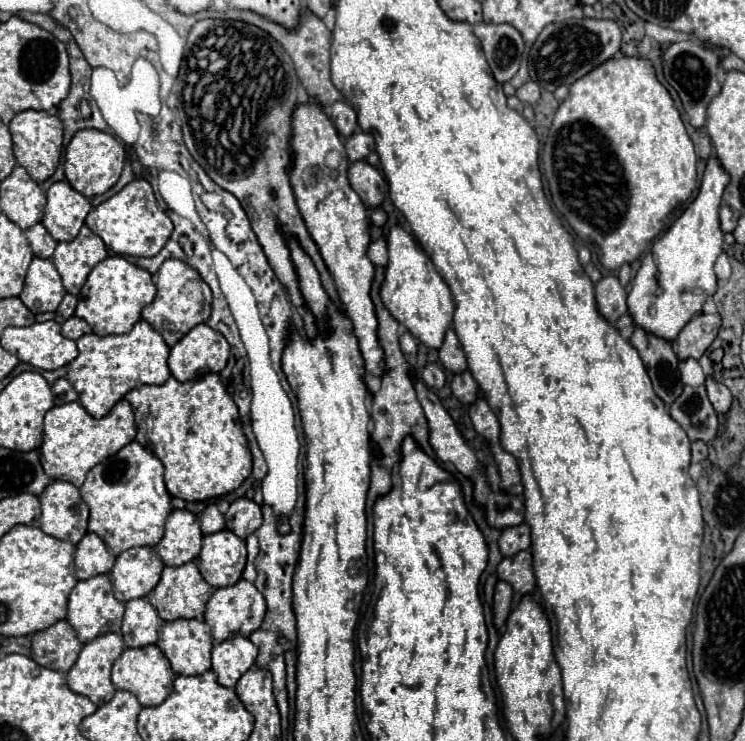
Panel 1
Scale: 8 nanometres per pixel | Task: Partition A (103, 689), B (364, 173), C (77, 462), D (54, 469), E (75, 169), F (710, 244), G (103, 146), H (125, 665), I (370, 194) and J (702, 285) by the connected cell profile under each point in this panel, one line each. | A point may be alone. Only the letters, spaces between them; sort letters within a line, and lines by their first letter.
A
B I
C D
E G
F J
H

